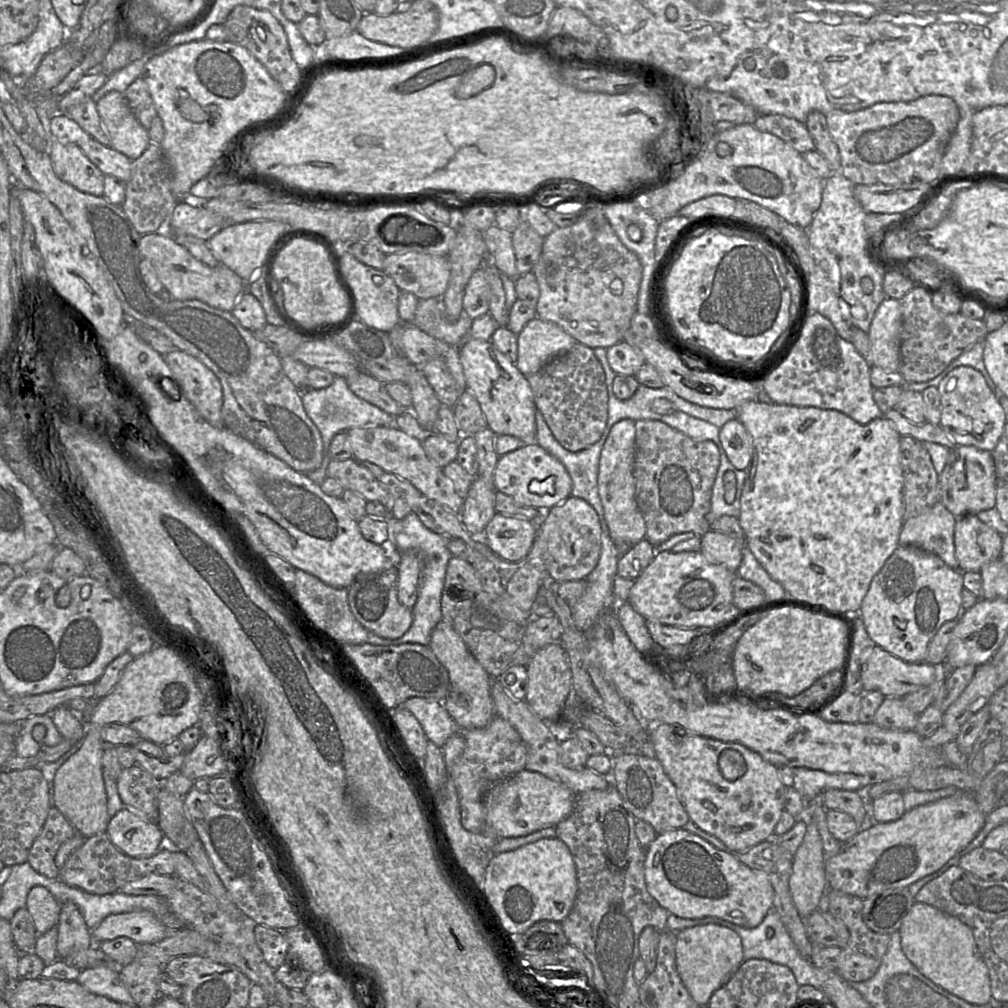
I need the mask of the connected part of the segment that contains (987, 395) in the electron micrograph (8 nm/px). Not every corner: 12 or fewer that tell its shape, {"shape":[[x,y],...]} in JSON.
{"shape":[[971,366],[937,389],[940,426],[956,445],[992,452],[1007,422]]}

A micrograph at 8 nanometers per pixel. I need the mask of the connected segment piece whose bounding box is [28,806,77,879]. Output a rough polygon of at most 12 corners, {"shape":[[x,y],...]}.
{"shape":[[51,806],[28,854],[32,868],[58,878],[55,857],[77,831]]}

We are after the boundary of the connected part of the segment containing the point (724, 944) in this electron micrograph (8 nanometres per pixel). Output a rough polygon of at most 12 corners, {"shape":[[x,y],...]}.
{"shape":[[678,932],[677,972],[699,1006],[744,961],[739,935]]}

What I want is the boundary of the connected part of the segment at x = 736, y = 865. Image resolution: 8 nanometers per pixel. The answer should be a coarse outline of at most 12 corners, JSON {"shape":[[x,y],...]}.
{"shape":[[682,828],[645,853],[648,893],[684,919],[755,928],[774,890]]}

